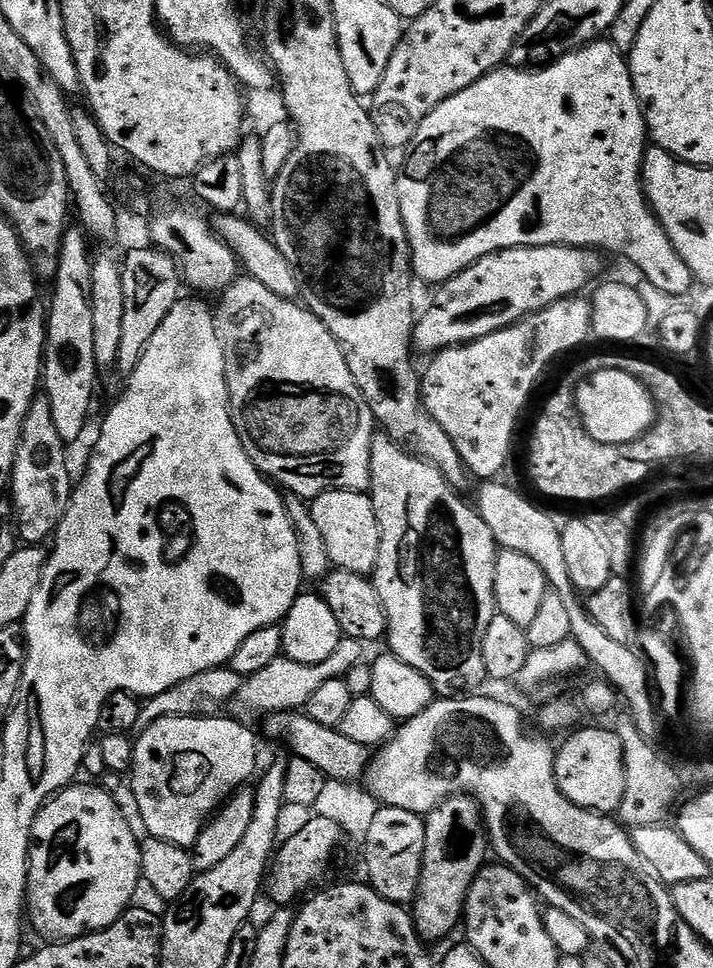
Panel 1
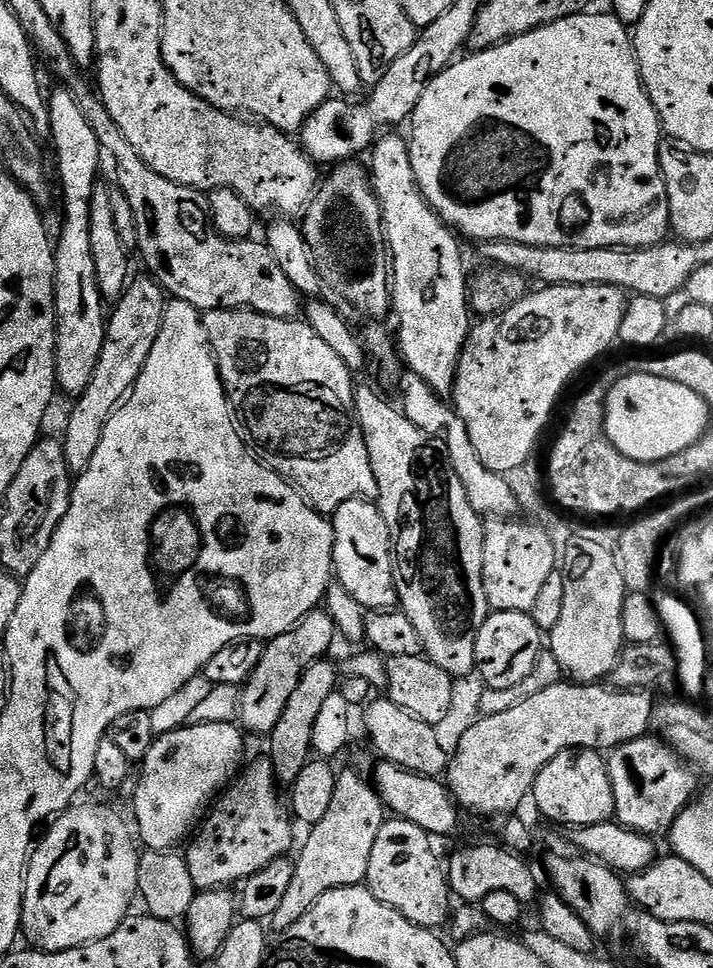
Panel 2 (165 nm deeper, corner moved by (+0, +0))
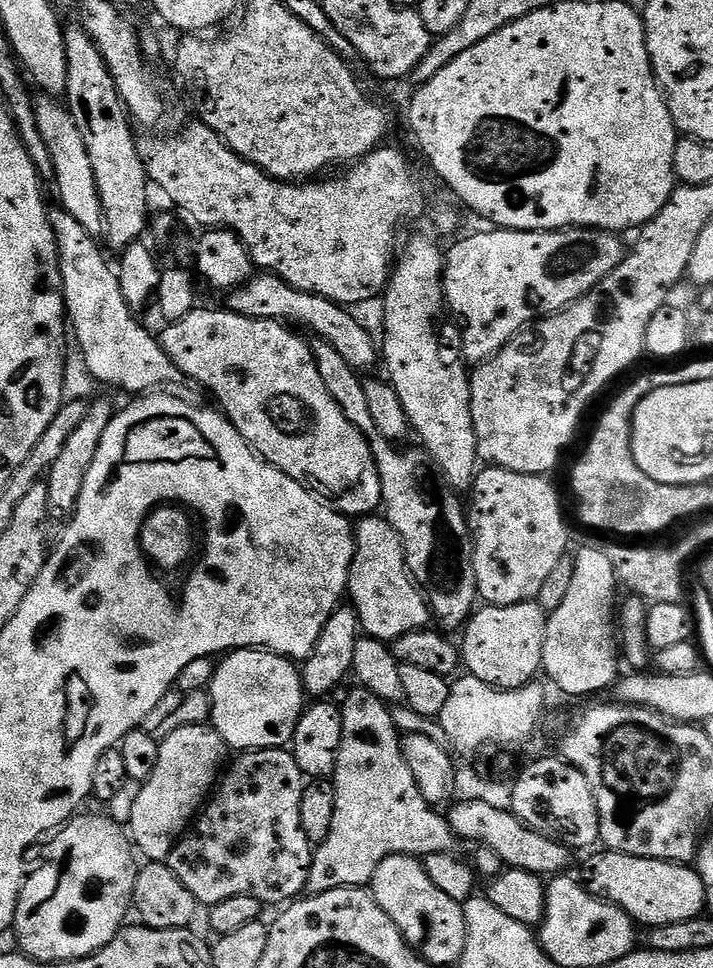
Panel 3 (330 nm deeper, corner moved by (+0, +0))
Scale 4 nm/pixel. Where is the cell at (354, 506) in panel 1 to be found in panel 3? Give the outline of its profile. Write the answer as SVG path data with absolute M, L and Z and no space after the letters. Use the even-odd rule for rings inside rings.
M369 514L355 521L354 531L356 549L348 575L347 595L351 607L356 610L363 635L373 640L391 642L402 638L402 634L415 632L417 628L429 627L428 602L408 570L400 535L392 523L383 515Z

